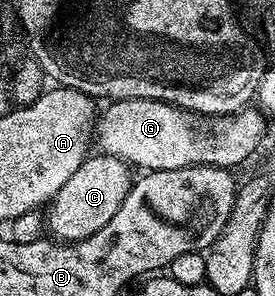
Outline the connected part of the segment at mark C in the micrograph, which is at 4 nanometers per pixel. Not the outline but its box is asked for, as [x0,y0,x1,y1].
[48,155,134,243]

